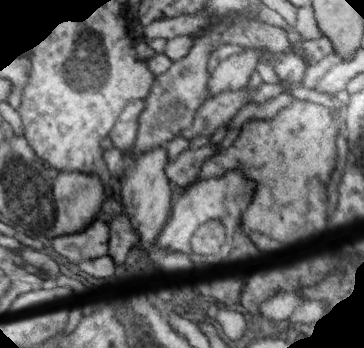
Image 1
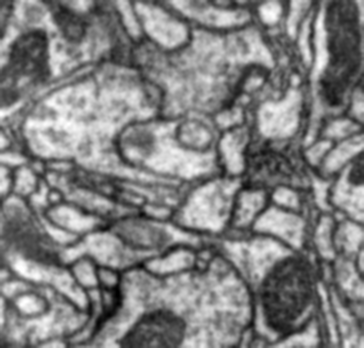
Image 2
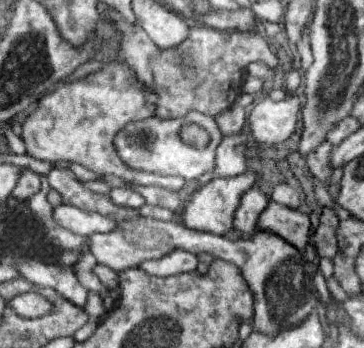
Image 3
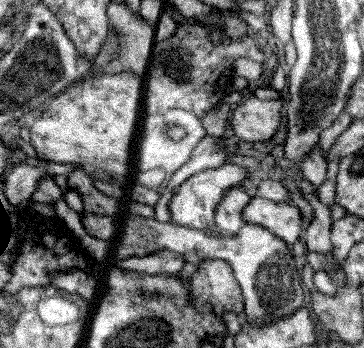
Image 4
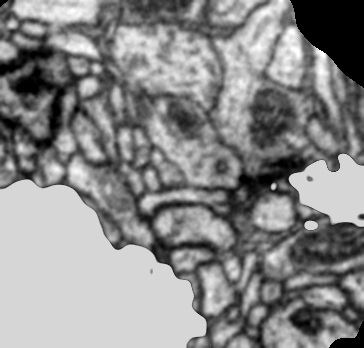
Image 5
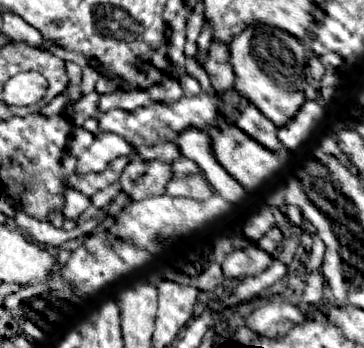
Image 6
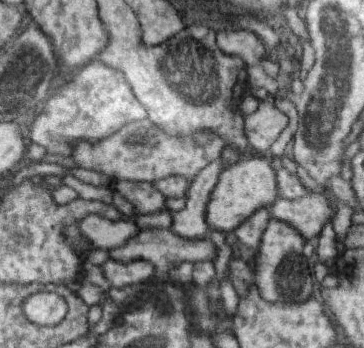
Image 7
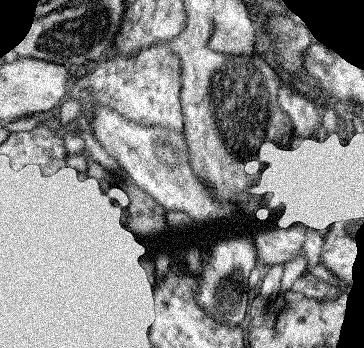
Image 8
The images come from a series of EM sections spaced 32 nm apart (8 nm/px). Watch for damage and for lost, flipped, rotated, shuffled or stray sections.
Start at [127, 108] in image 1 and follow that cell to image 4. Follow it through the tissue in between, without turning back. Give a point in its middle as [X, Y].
[167, 263]

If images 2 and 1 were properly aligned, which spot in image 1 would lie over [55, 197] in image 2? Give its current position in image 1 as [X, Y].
[253, 79]

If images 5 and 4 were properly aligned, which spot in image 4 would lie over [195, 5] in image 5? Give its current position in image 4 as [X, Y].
[67, 62]

